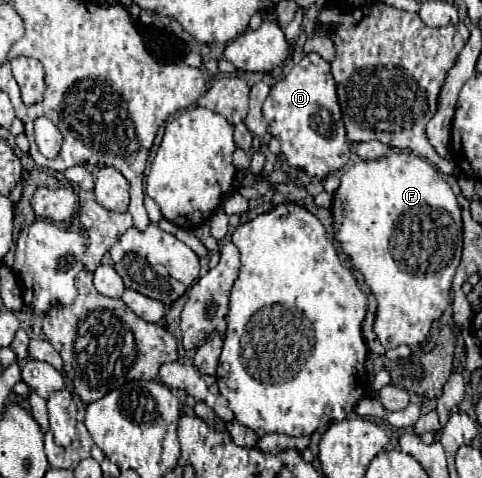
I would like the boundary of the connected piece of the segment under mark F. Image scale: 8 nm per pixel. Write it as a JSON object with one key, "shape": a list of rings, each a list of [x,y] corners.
{"shape":[[[402,151],[402,153],[392,153],[392,155],[384,155],[380,159],[374,161],[360,161],[356,165],[352,165],[340,179],[340,187],[334,193],[334,201],[332,201],[332,215],[334,215],[334,229],[336,229],[336,239],[342,245],[342,251],[350,257],[352,265],[364,275],[368,287],[372,289],[372,295],[378,301],[378,313],[376,313],[376,321],[374,321],[374,333],[378,335],[380,343],[390,349],[390,347],[398,347],[398,345],[408,345],[412,349],[416,349],[428,335],[432,321],[436,321],[444,309],[450,305],[450,285],[452,285],[452,277],[456,273],[456,267],[460,263],[460,255],[462,255],[462,209],[456,201],[456,195],[452,193],[450,185],[444,181],[444,177],[438,173],[436,165],[432,165],[428,159],[422,159],[410,151]]]}

